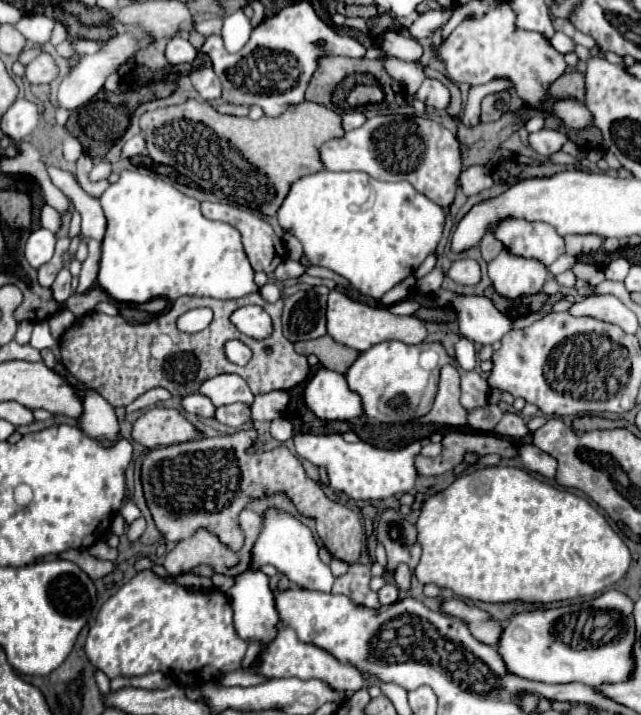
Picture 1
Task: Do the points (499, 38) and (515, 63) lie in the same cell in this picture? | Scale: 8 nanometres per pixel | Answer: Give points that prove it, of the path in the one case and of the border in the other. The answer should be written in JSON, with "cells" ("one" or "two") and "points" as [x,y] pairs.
{"cells":"one","points":[[510,48]]}

